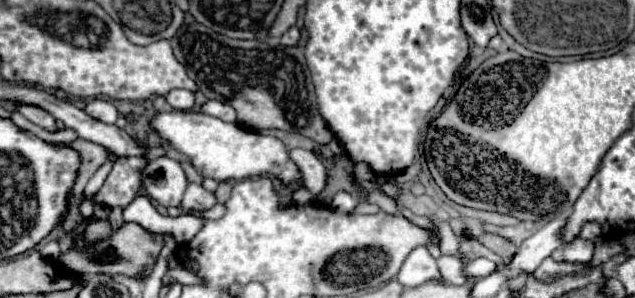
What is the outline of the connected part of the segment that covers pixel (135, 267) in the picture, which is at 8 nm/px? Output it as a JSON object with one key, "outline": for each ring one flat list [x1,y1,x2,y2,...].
{"outline":[[124,223,124,227,116,229,108,241,100,241,90,249,76,251,70,249,68,253,62,253,58,261,70,269,70,271,80,271,82,275,92,275,92,273,110,273,110,275,126,275,134,277,138,281,146,281,152,275,152,269,160,257,160,251,164,247,164,235,154,235,140,227,138,223]]}

